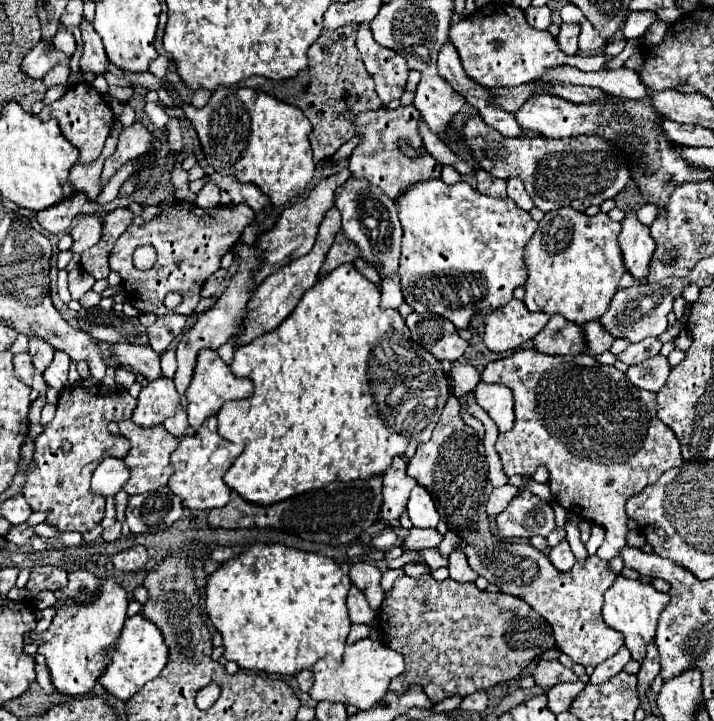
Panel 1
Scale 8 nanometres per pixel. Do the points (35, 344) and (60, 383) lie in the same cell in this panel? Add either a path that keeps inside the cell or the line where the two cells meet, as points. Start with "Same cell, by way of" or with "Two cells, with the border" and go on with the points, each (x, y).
Two cells, with the border (43, 374), (46, 372), (46, 369), (50, 366), (50, 363), (52, 363), (55, 352)

